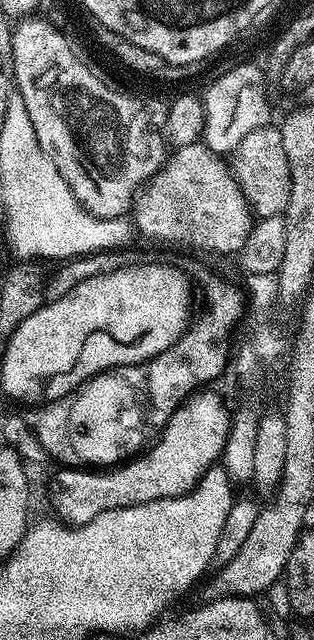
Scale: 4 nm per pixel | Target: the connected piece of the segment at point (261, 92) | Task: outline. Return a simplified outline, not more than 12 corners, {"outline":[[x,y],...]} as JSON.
{"outline":[[243,62],[203,100],[202,141],[220,156],[268,125],[261,68]]}

